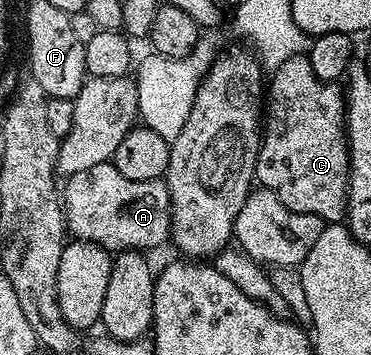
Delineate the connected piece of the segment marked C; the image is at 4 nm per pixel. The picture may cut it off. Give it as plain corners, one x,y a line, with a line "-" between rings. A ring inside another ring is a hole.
306,54
284,60
269,75
254,176
259,187
276,192
292,212
320,216
326,224
338,224
347,217
350,147
346,140
346,96
338,82
325,82
312,72

